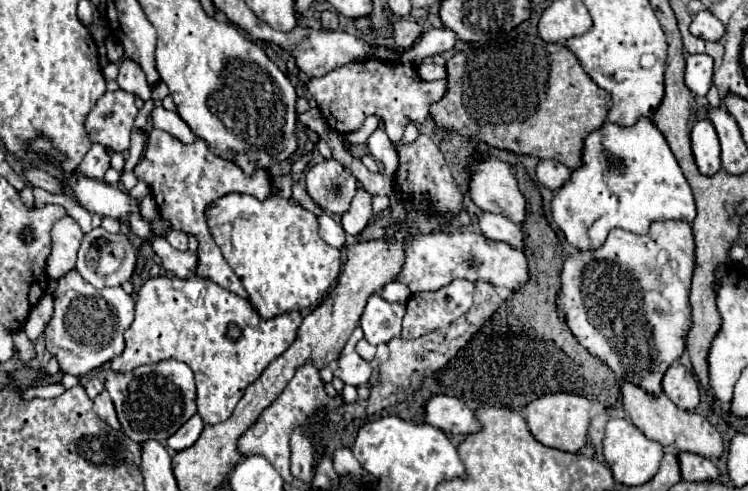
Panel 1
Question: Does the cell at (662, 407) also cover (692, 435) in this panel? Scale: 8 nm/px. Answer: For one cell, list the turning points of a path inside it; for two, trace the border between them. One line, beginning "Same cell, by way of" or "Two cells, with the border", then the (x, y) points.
Same cell, by way of (677, 425)

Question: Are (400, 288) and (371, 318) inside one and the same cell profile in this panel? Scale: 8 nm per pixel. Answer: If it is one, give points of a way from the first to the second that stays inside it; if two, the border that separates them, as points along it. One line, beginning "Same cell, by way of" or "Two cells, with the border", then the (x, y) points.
Two cells, with the border (381, 292), (382, 297), (384, 297), (384, 299), (390, 300), (394, 303), (405, 304)

